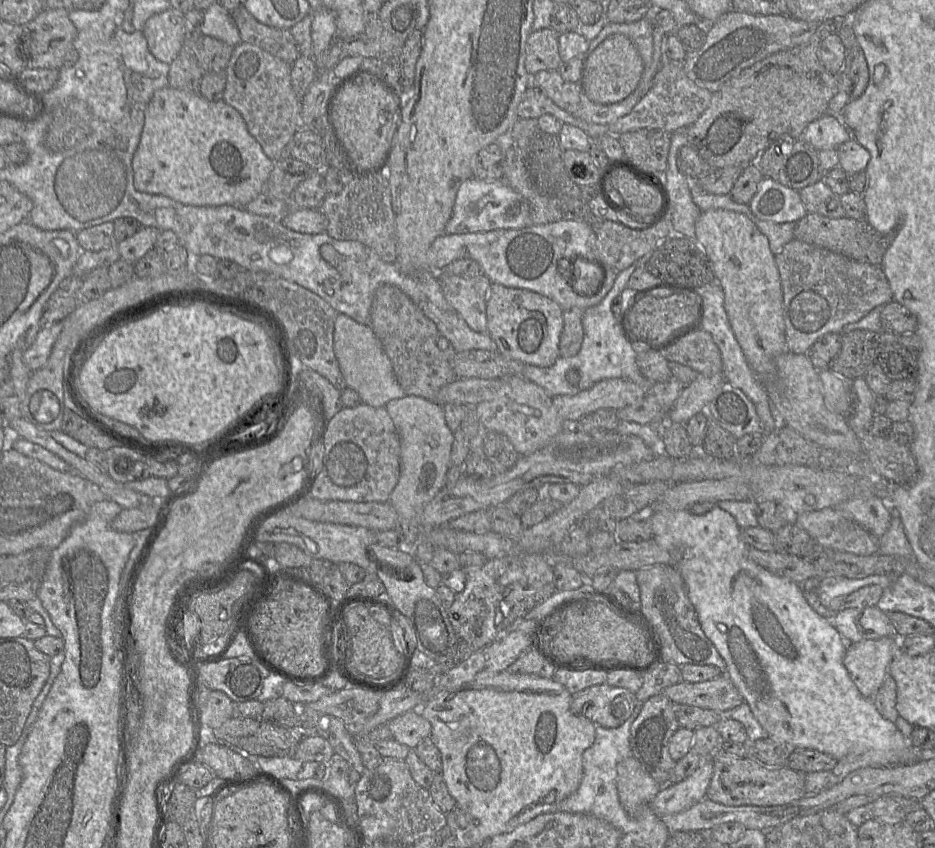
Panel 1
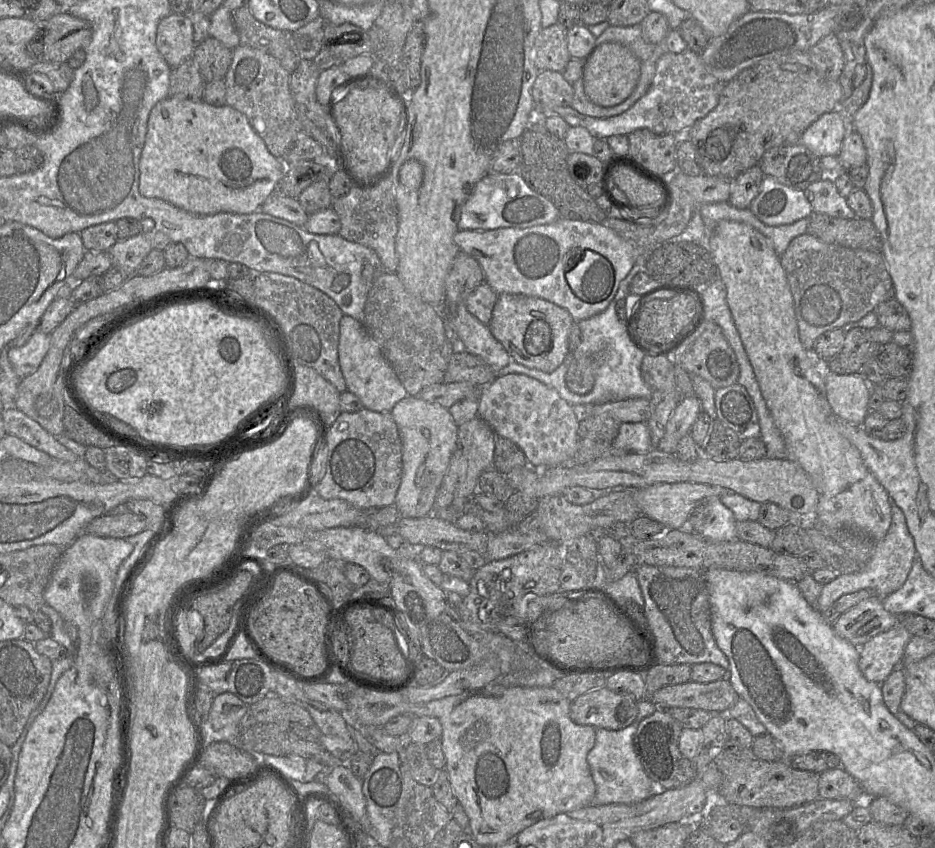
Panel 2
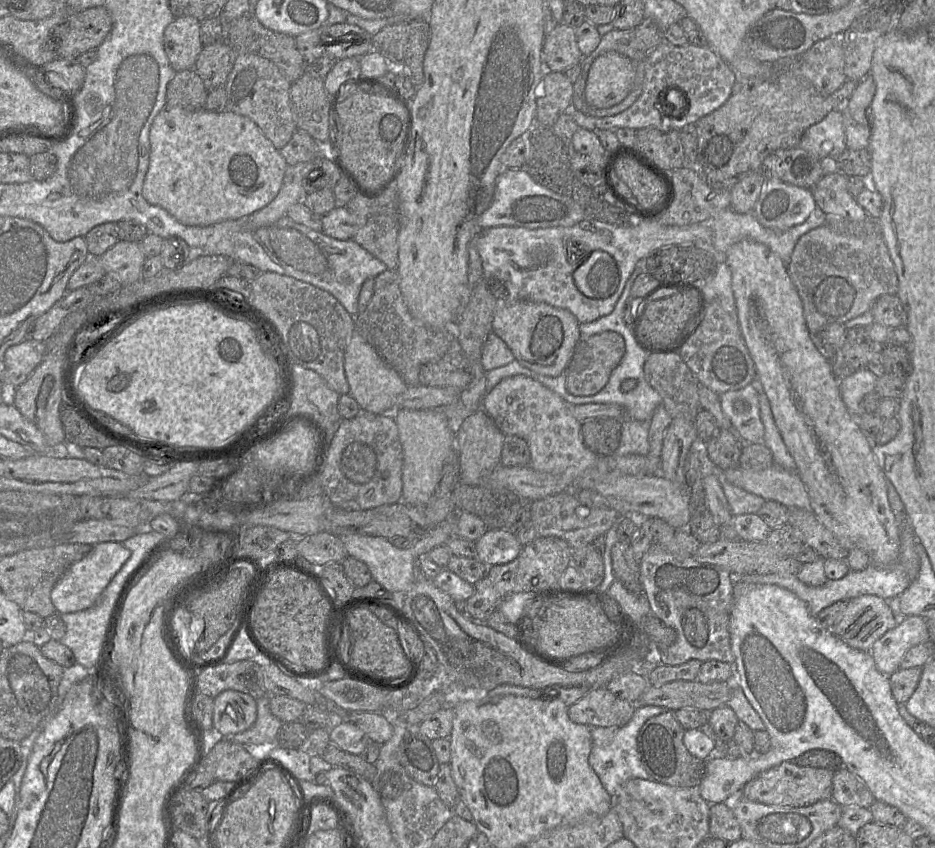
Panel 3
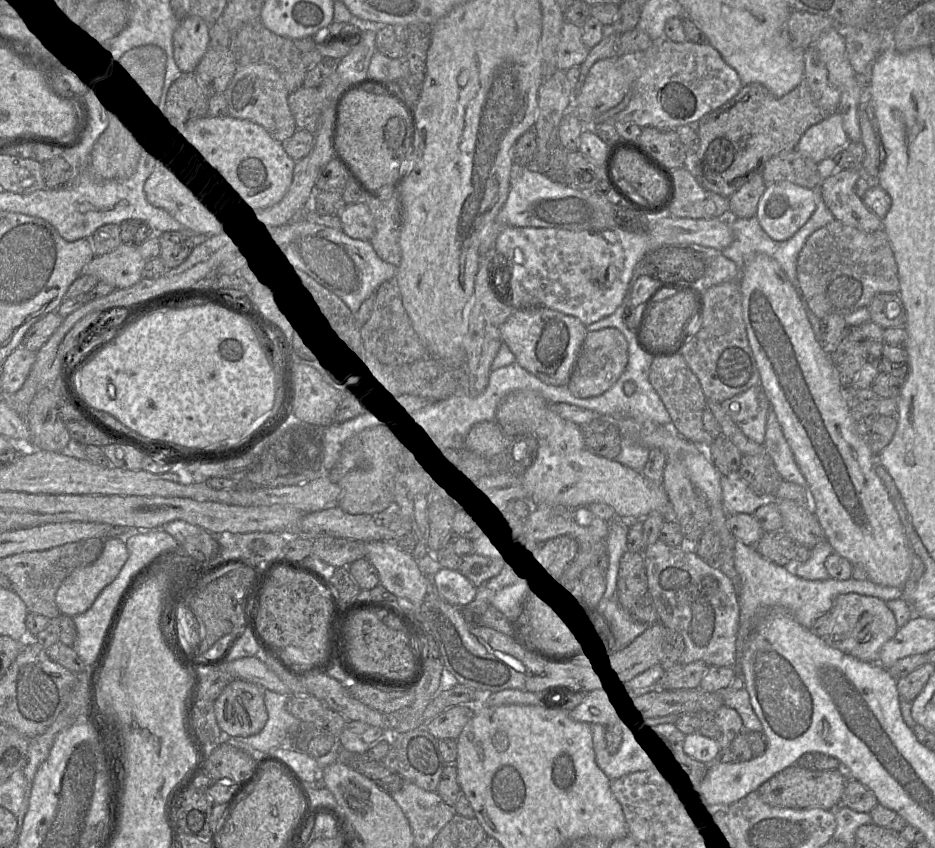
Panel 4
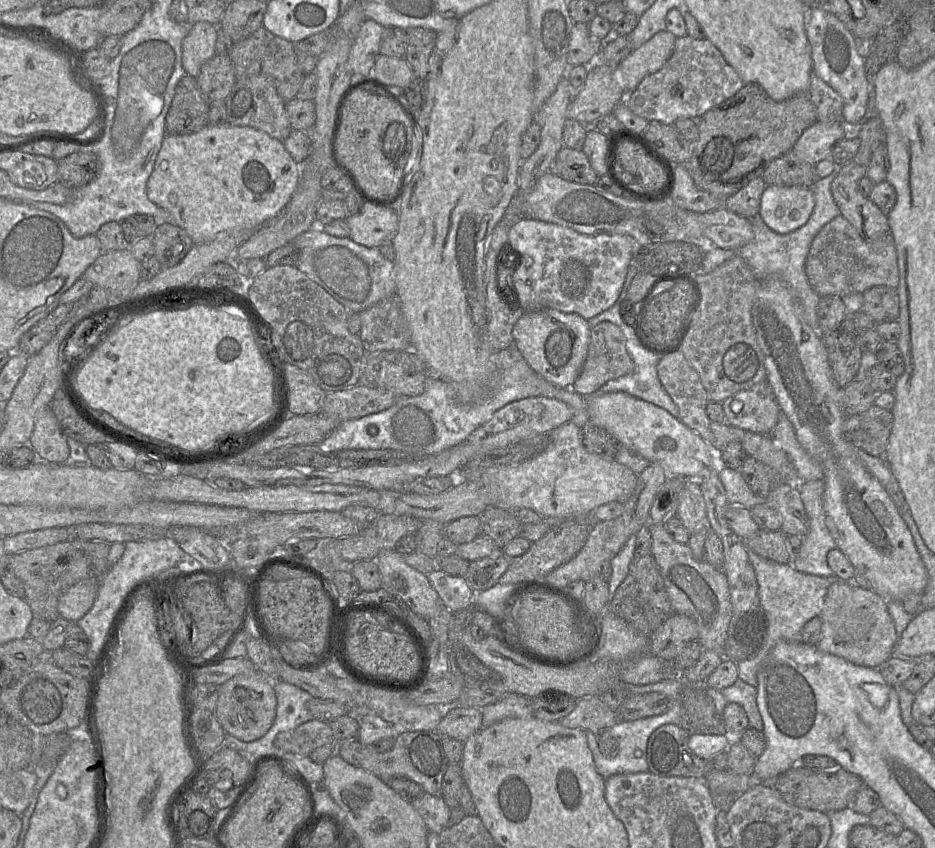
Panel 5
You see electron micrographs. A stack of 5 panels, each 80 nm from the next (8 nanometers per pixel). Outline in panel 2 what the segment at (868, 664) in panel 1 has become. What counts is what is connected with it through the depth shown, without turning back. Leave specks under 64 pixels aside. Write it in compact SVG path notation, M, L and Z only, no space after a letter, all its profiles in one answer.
M897 624L892 629L871 638L859 648L858 667L871 682L882 684L897 667L901 667L910 633Z

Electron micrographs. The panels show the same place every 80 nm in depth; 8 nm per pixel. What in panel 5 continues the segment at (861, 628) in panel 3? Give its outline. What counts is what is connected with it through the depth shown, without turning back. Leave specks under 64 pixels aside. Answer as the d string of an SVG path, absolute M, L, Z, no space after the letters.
M842 580L833 583L828 589L820 618L821 633L816 647L821 652L877 669L894 655L898 640L895 625L888 613L887 601L872 589Z

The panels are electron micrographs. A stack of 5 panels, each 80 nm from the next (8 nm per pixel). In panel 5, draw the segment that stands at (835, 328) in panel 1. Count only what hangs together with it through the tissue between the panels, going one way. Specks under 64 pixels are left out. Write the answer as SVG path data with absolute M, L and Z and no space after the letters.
M839 215L827 223L813 239L805 262L805 272L810 286L820 297L862 294L872 287L897 290L899 268L893 236L888 233L876 241L865 240Z

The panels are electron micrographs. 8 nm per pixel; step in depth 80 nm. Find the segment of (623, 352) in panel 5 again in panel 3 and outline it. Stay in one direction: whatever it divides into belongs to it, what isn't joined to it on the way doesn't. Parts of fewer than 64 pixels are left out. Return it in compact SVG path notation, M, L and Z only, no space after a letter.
M604 331L579 341L567 366L567 391L574 396L590 396L598 393L607 384L611 372L620 363L624 353L624 339L614 331Z

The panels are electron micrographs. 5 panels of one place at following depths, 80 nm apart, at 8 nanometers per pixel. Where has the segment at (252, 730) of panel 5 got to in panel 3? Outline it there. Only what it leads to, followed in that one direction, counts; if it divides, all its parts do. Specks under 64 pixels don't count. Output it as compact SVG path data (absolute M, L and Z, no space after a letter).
M225 690L214 698L214 736L230 738L249 729L257 717L257 702L251 695Z

